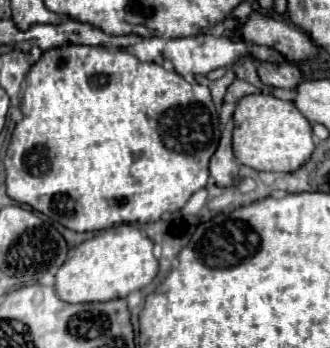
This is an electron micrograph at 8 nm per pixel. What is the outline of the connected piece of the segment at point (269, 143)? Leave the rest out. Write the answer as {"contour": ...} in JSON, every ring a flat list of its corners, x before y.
{"contour":[[250,94,238,100,234,110,234,156,240,164,250,166,260,172,294,172,298,170,312,154,314,140,312,140,312,126,300,114,300,110,292,102,284,102,272,94]]}

